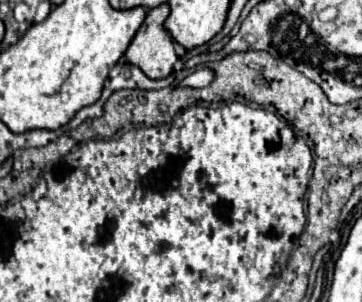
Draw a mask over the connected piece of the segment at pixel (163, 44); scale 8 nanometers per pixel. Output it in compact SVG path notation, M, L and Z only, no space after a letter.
M168 4L152 8L124 54L126 60L138 66L148 78L170 76L178 60L174 52L174 42L164 28L164 20L168 18L168 14L170 14Z

